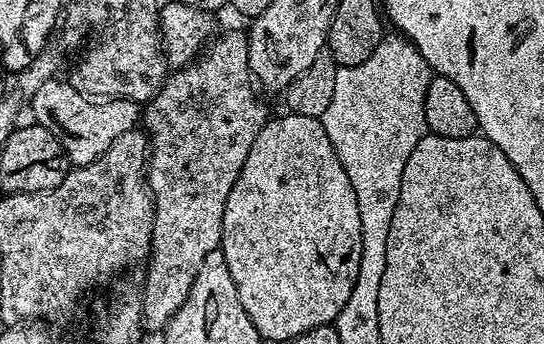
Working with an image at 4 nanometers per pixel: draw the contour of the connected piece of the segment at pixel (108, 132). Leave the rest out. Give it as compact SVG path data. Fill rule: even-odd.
M51 80L36 92L29 101L29 108L35 112L34 124L45 127L52 133L67 152L67 160L72 166L88 165L97 160L113 142L121 139L125 131L136 128L141 121L141 109L133 101L113 101L87 97L71 86L70 80Z

